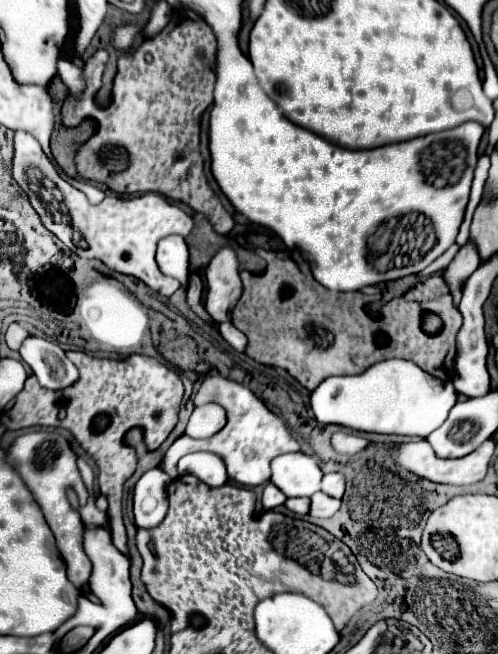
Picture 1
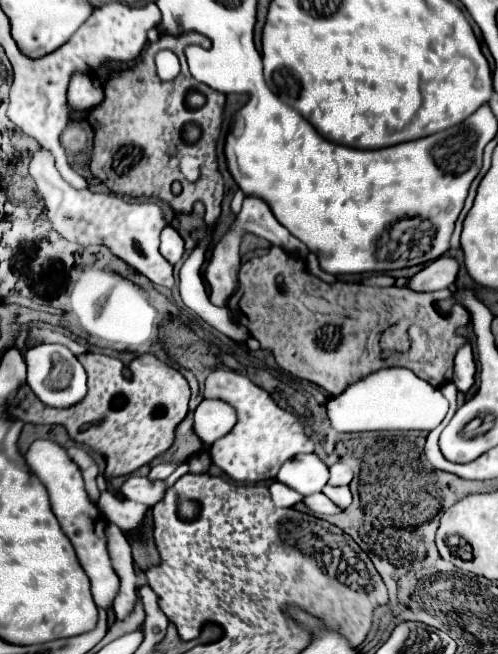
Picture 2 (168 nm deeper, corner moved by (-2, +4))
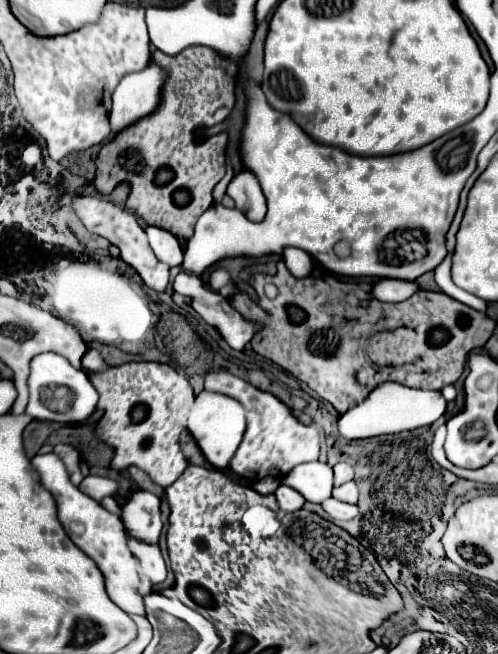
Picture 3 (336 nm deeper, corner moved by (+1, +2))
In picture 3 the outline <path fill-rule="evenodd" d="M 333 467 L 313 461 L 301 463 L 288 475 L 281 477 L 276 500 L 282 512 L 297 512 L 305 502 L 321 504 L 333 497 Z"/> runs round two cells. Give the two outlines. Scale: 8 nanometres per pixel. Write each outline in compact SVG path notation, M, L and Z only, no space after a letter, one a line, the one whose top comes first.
M321 461L301 463L281 477L281 483L294 488L306 501L321 504L333 497L333 467Z
M282 483L276 489L276 500L278 500L278 506L282 512L297 512L302 509L306 502L302 494Z

